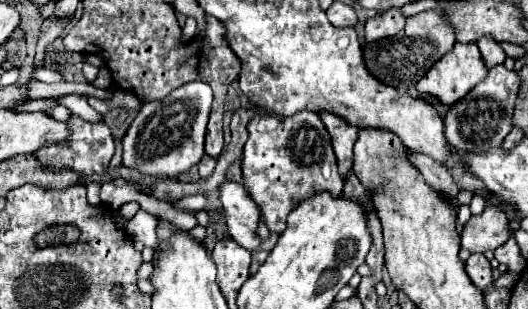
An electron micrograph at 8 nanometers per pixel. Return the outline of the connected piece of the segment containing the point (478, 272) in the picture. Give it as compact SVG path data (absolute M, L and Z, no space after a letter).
M472 254L466 262L466 272L472 278L472 282L482 290L482 292L490 292L494 278L492 278L492 268L490 262L482 256L482 254Z

